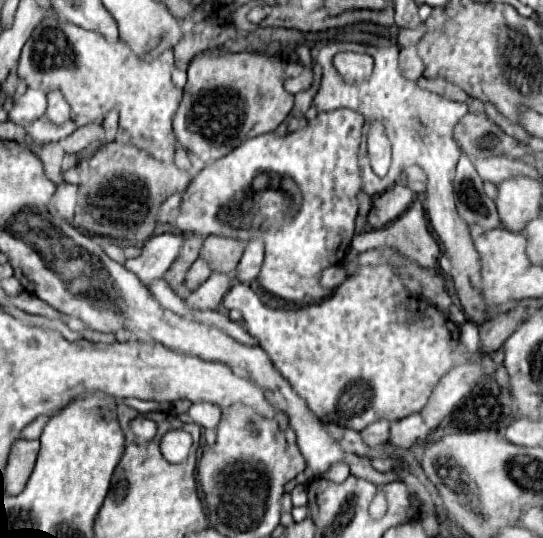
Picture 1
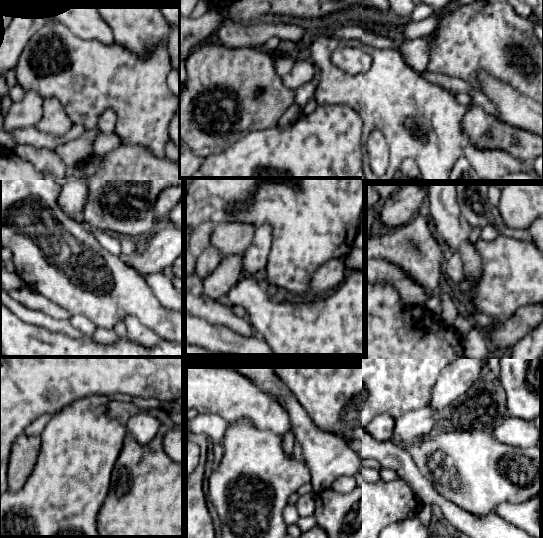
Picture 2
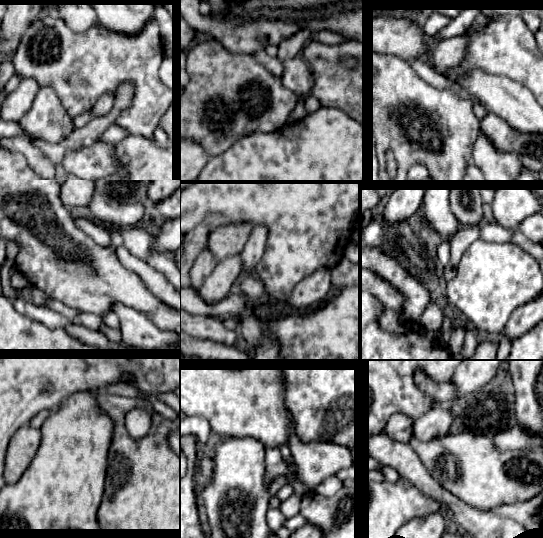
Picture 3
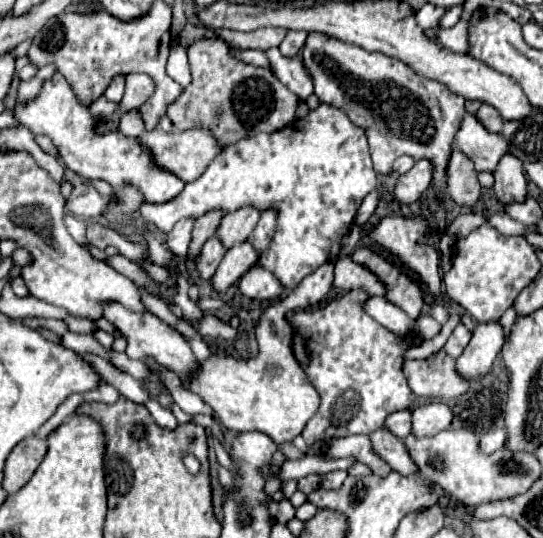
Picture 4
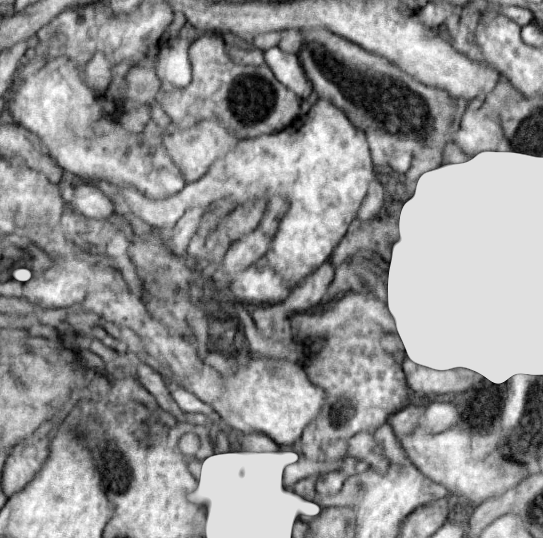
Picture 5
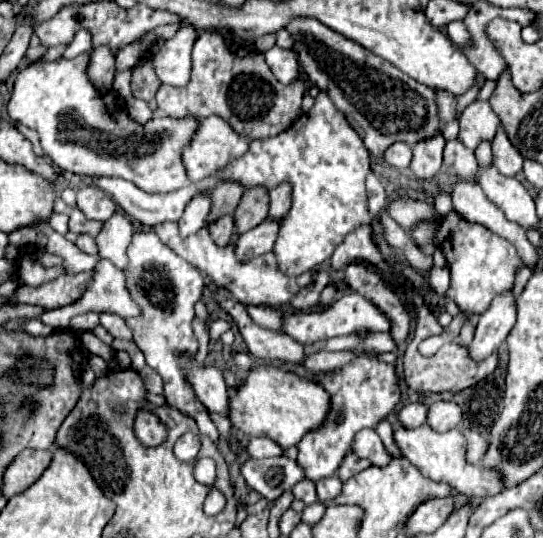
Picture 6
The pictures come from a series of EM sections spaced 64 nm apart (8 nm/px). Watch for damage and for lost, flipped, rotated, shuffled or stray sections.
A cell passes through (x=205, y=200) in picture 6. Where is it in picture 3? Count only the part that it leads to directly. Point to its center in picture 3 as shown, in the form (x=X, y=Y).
(x=171, y=237)

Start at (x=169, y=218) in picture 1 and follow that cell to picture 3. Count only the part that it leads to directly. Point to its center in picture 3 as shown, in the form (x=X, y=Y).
(x=164, y=183)

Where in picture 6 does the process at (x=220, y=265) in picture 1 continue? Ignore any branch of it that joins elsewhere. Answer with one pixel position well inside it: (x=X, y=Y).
(x=252, y=210)

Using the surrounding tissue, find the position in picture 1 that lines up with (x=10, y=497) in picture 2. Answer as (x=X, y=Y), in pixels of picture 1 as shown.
(x=9, y=500)

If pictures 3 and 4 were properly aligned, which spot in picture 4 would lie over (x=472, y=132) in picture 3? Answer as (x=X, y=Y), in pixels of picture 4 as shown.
(x=461, y=123)

